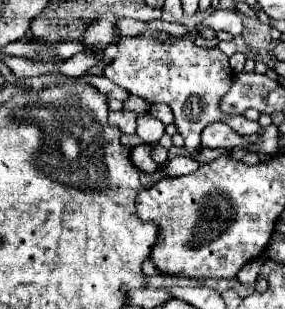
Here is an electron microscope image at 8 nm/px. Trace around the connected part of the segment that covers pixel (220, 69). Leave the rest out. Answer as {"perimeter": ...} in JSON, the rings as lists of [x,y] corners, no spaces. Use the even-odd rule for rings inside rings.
{"perimeter":[[[122,37],[118,41],[118,57],[104,69],[104,77],[108,77],[112,83],[124,87],[130,95],[138,95],[150,103],[166,103],[174,113],[174,125],[176,125],[178,133],[184,137],[184,149],[188,153],[196,153],[200,149],[200,133],[206,125],[210,125],[214,121],[228,123],[242,137],[250,137],[250,135],[258,133],[258,129],[260,129],[258,121],[250,121],[244,115],[222,113],[220,101],[234,83],[234,73],[230,69],[228,57],[216,47],[214,49],[198,47],[188,37],[170,39],[170,41],[158,41],[154,37]]]}

